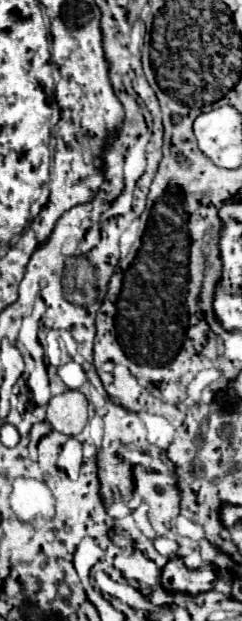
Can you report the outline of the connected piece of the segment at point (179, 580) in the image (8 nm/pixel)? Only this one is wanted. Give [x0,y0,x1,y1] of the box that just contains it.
[162,555,218,593]

